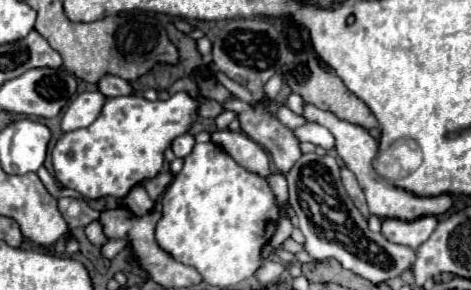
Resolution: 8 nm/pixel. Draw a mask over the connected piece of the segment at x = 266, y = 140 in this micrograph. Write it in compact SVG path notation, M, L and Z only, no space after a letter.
M233 95L231 99L227 99L227 101L223 103L223 109L229 109L229 111L237 113L237 119L239 119L239 123L241 123L241 131L247 133L247 135L249 135L253 141L257 141L259 145L263 145L263 147L271 153L271 157L273 157L273 161L275 161L279 173L285 175L285 173L295 165L295 161L301 157L301 147L299 147L301 141L297 139L297 135L295 135L289 127L285 127L285 125L277 119L279 107L281 107L279 101L267 99L267 97L261 97L261 99L255 101L255 105L249 105L249 103L245 103L245 101L241 101L239 97Z

